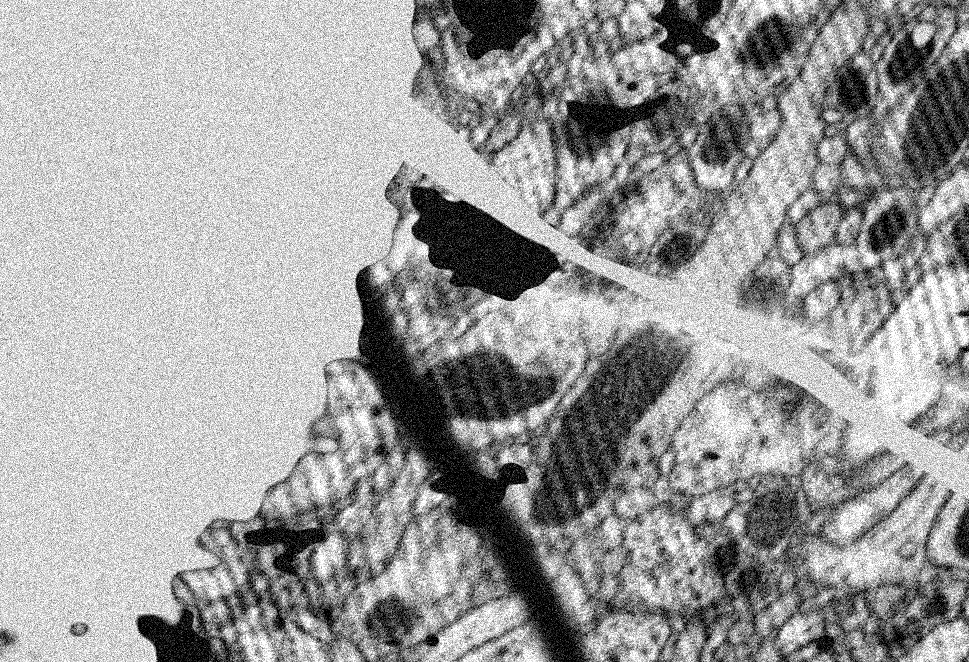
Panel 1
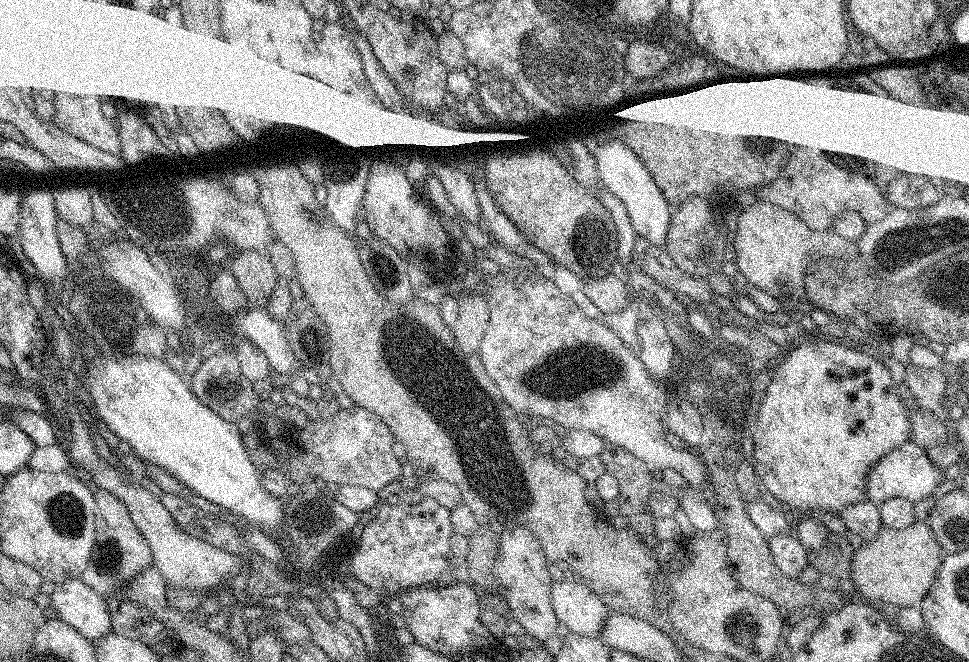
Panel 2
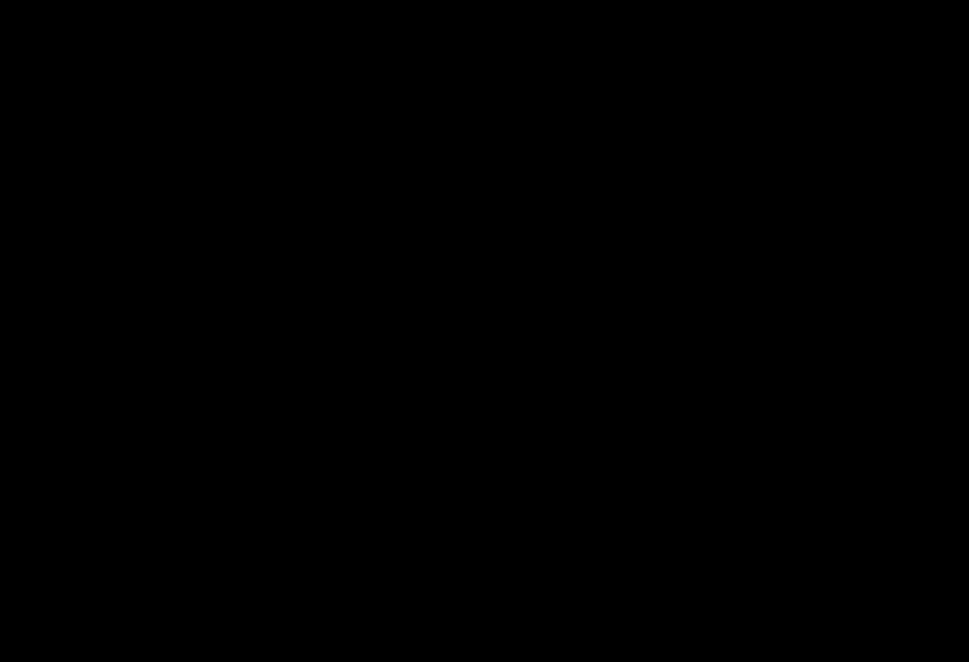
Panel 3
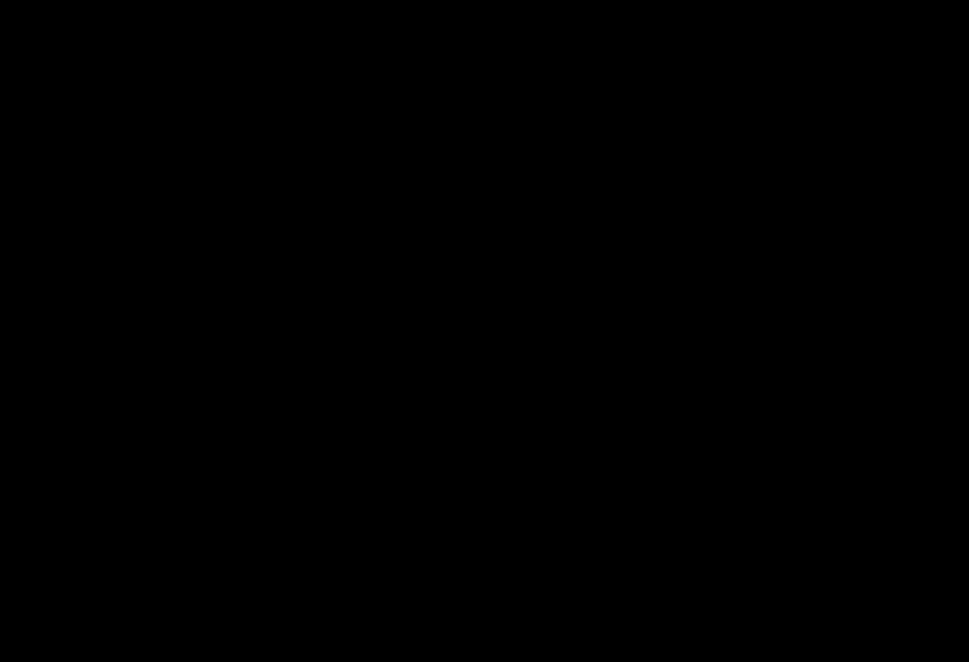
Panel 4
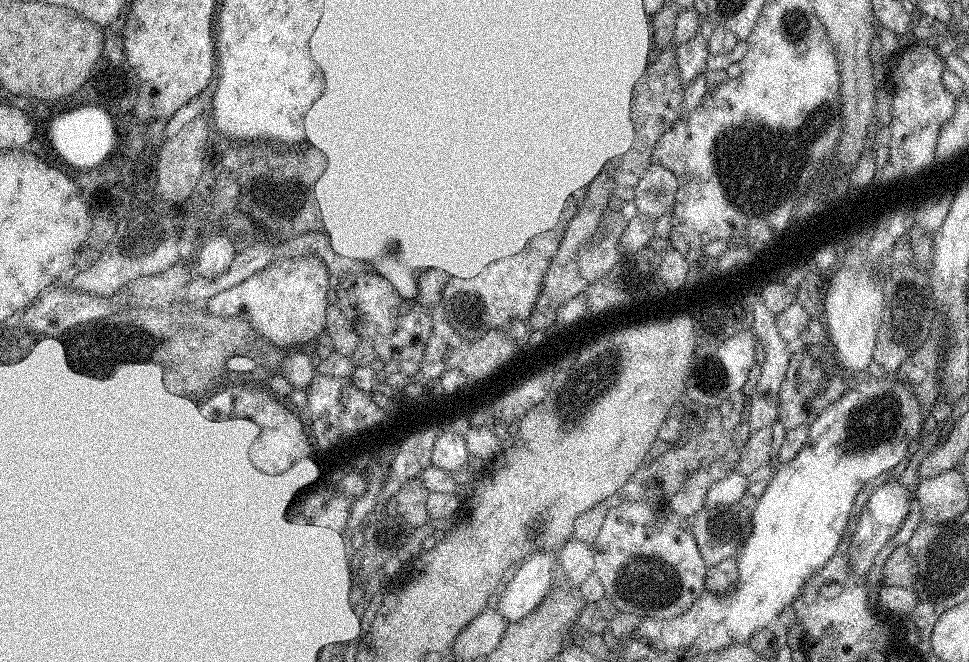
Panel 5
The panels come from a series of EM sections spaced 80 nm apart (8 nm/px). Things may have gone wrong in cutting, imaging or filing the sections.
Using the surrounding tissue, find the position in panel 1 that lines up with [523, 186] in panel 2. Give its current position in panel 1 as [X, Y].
[522, 185]

